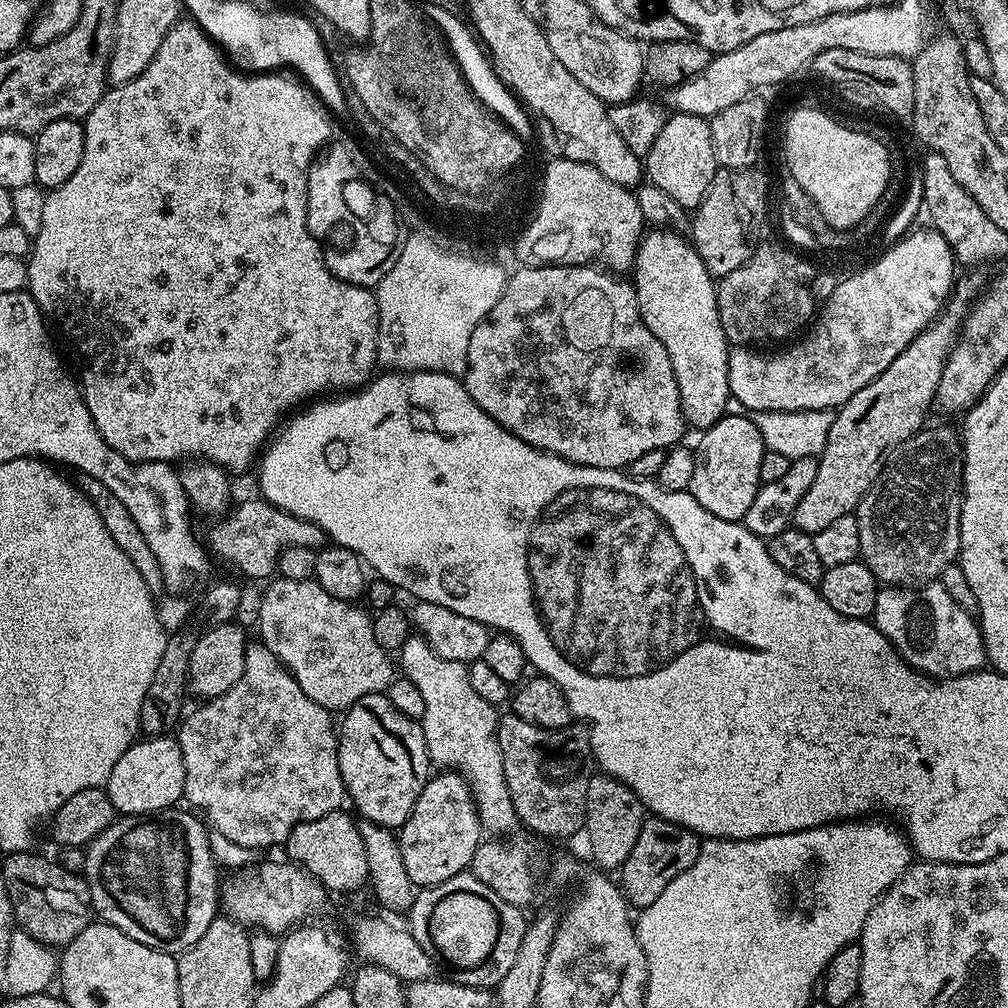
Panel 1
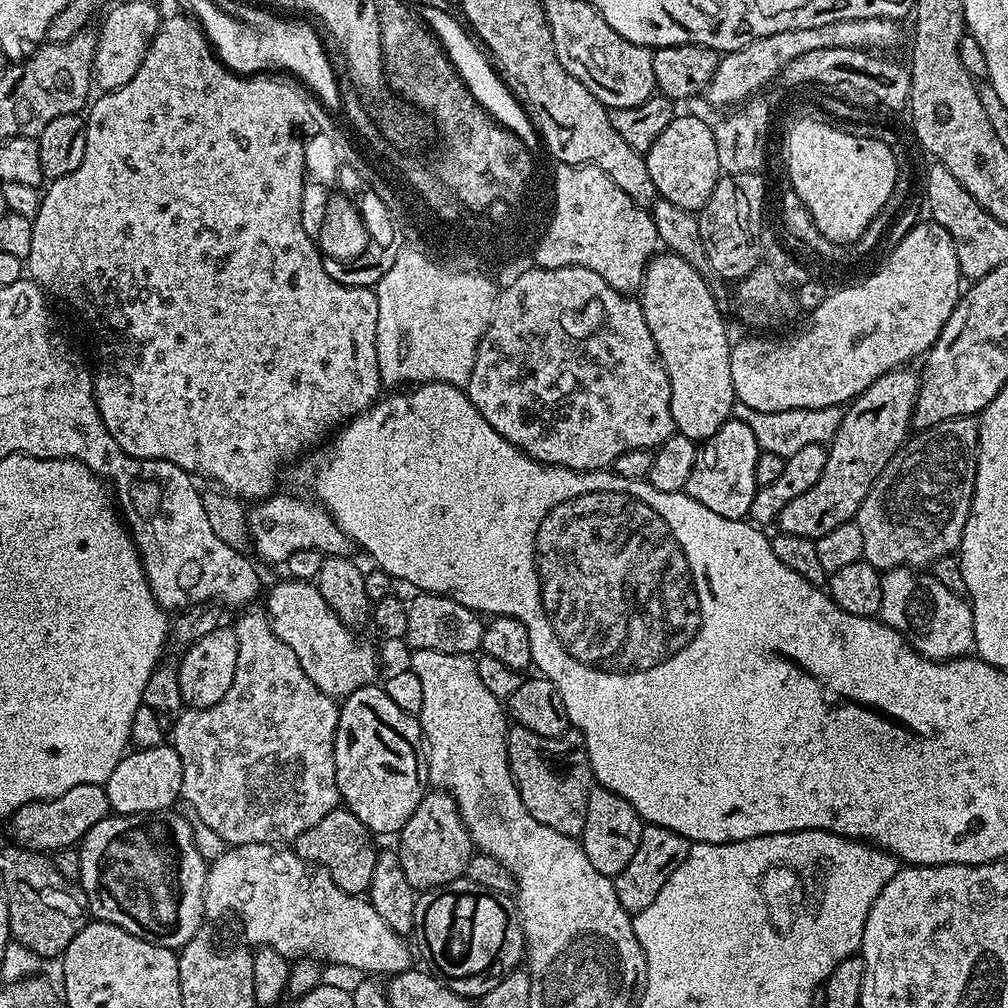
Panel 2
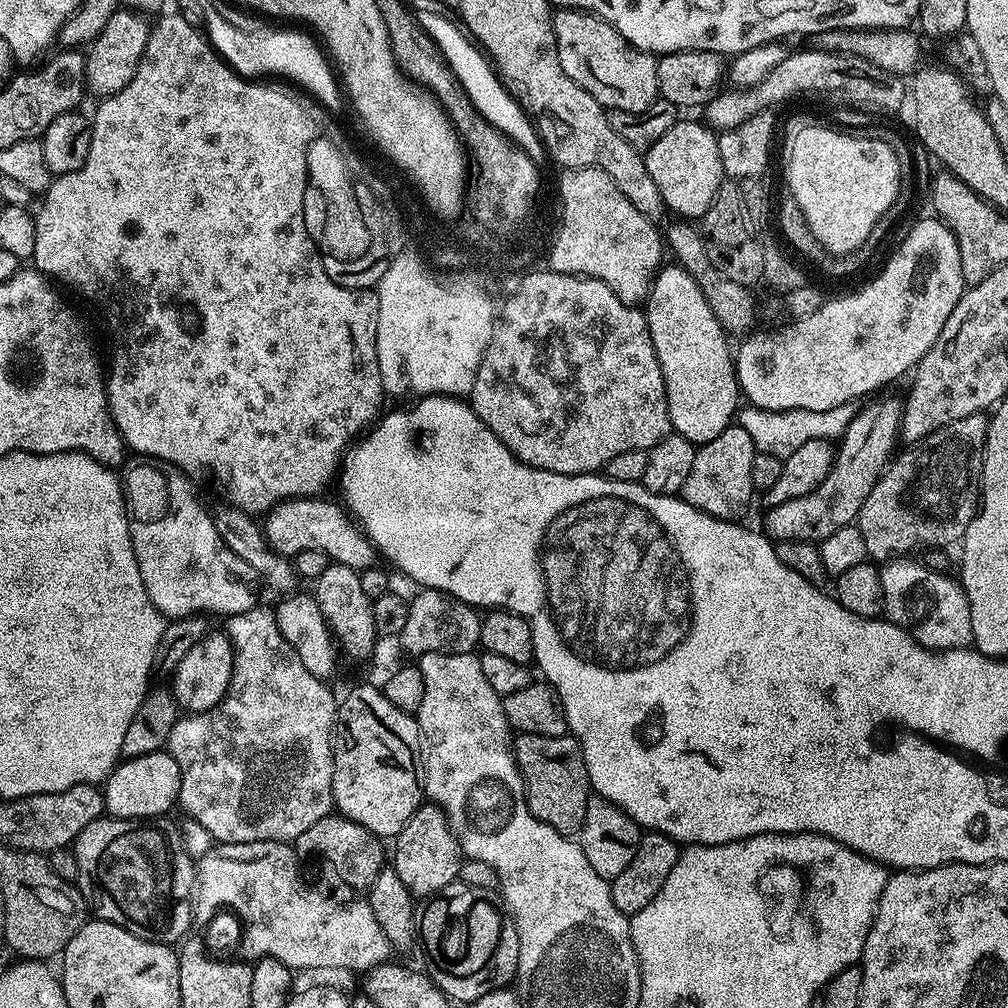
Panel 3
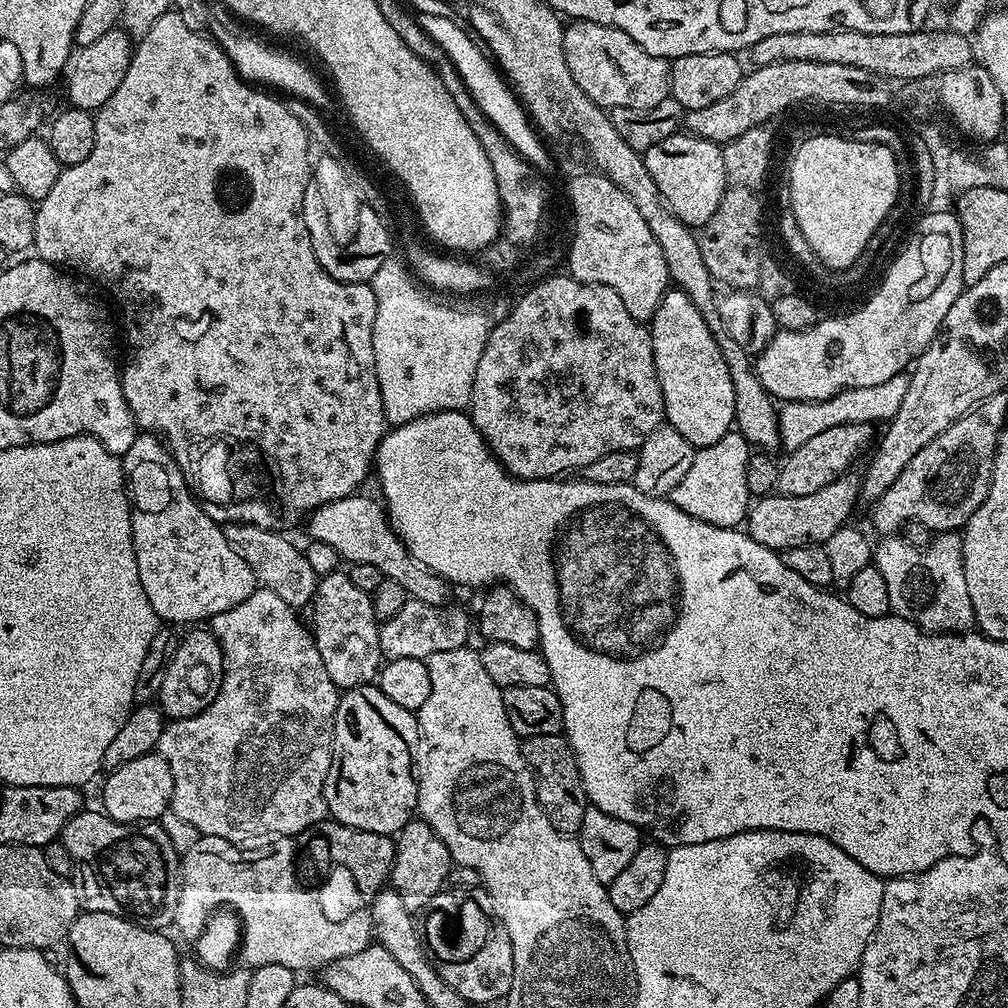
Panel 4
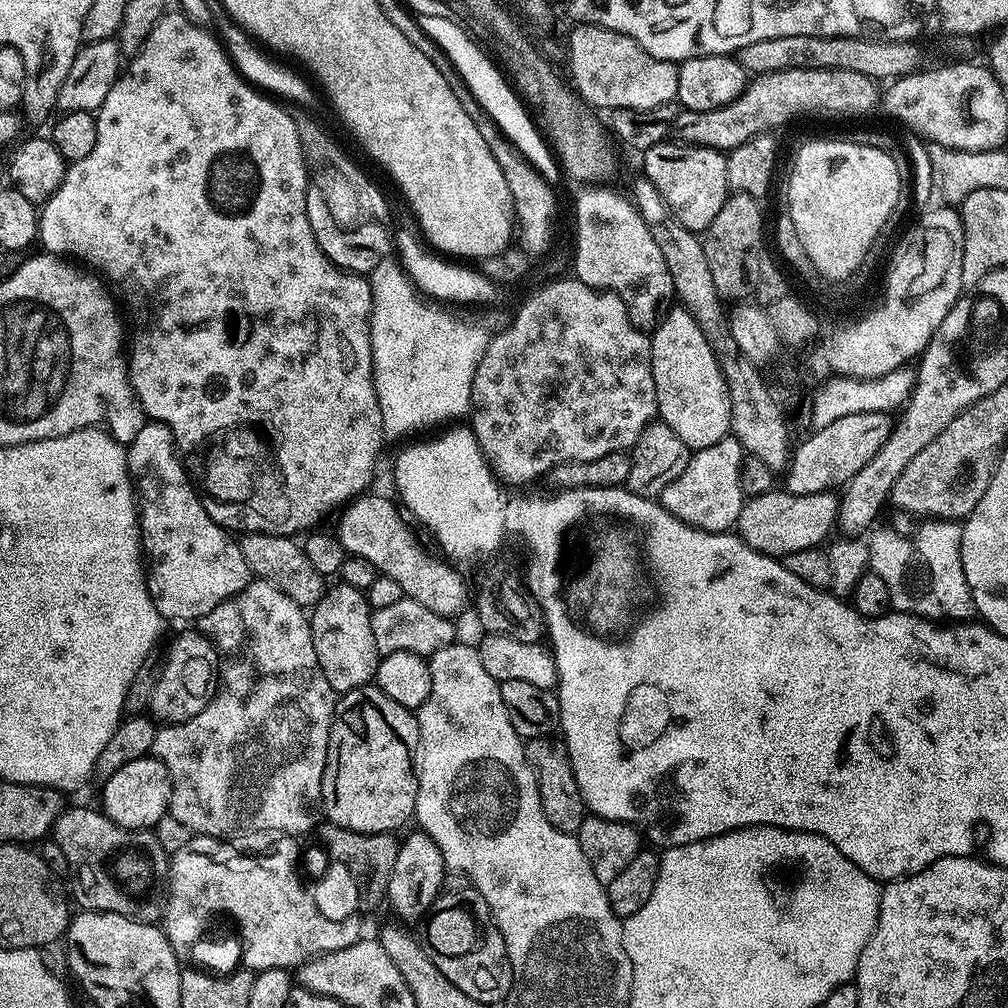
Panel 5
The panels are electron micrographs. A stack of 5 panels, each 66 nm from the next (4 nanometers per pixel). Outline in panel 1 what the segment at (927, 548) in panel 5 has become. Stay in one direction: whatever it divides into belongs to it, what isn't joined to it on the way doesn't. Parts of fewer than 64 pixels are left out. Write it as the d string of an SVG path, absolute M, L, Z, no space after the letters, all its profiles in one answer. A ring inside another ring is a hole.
M933 582L913 590L908 586L884 586L878 594L871 619L886 639L896 645L896 652L918 672L933 678L965 676L968 672L979 672L985 667L988 655L984 649L984 636L980 632L977 617L967 612L940 582Z

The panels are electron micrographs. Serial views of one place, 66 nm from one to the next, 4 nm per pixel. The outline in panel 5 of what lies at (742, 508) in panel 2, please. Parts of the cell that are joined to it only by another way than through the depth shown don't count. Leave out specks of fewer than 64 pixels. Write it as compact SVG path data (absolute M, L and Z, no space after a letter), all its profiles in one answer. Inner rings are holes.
M729 434L714 446L695 449L689 455L686 470L660 491L658 503L674 518L700 532L728 532L735 529L736 519L746 499L740 485L740 468L746 459L744 447Z

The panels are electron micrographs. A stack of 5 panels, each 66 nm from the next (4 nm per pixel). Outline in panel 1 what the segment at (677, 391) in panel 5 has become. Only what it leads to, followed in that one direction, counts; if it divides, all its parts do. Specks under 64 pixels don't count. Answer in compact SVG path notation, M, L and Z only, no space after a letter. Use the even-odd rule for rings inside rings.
M660 226L645 231L636 251L635 272L636 304L650 334L670 354L685 425L692 427L693 424L697 430L714 426L714 422L724 417L730 397L730 345L718 318L717 281L681 233Z

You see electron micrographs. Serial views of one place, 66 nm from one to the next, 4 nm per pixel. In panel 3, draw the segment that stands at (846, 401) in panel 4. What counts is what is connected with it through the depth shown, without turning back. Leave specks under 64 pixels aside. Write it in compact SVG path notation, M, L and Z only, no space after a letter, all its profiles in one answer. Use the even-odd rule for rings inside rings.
M855 401L842 403L831 410L812 411L794 410L764 412L760 408L752 405L741 407L737 411L736 420L739 427L742 427L752 436L757 451L774 454L775 457L784 459L794 454L795 450L804 446L806 442L816 440L833 441L843 437L850 422L860 411L859 405Z

